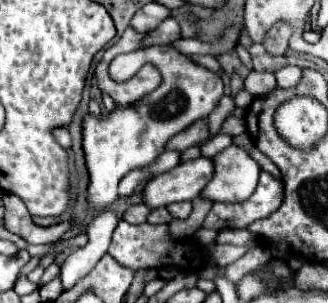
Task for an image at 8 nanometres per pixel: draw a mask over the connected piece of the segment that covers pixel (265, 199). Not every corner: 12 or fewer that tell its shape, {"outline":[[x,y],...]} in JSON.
{"outline":[[260,172],[256,192],[216,202],[204,228],[242,229],[282,204],[282,182]]}

